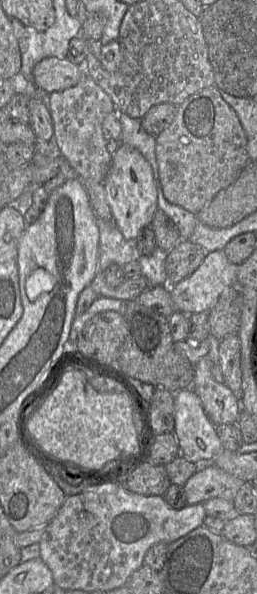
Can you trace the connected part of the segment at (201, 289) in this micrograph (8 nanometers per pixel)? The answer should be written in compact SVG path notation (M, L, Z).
M224 250L209 252L190 276L169 286L179 312L209 312L226 289L237 286L237 265L229 261Z

